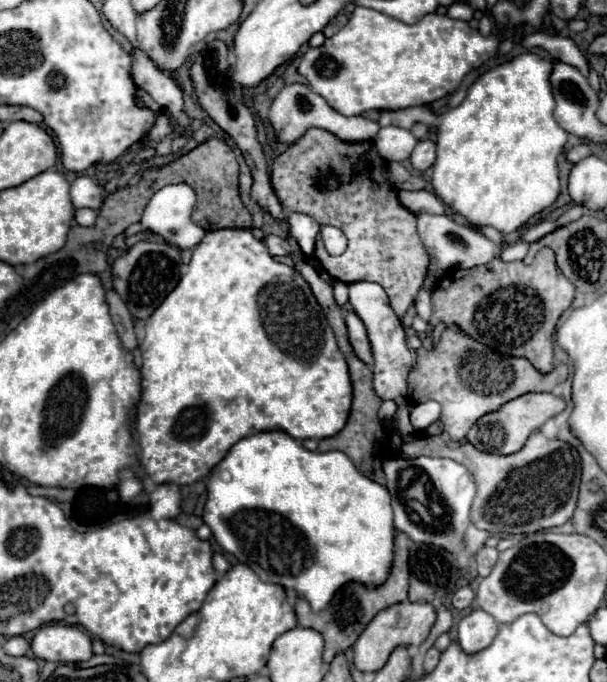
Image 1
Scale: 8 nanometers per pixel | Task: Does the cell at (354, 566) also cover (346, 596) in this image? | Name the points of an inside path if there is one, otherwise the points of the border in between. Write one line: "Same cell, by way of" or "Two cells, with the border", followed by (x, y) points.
Two cells, with the border (323, 611), (334, 599), (337, 591), (341, 587), (347, 586), (347, 583), (360, 583), (369, 589), (376, 589), (378, 587)

